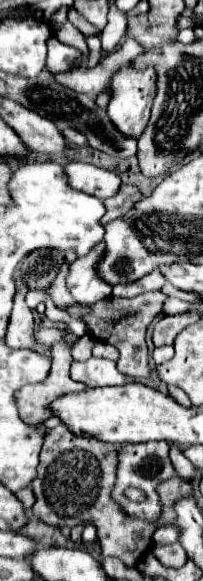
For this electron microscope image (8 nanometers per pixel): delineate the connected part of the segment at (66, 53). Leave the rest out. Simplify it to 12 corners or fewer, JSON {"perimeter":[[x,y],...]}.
{"perimeter":[[48,40],[46,68],[52,76],[72,70],[76,62],[86,64],[82,52]]}

